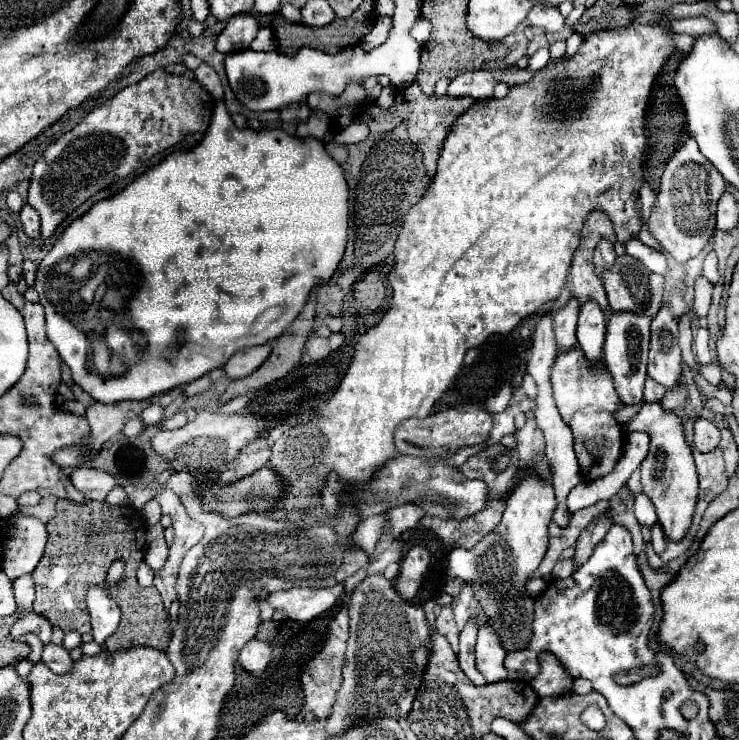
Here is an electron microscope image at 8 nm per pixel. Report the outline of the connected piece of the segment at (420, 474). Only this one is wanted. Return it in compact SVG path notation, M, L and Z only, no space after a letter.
M396 455L396 459L388 461L384 473L360 493L360 517L366 519L368 515L380 515L390 507L402 505L406 501L422 505L428 513L438 517L468 517L484 509L486 503L486 485L484 481L470 481L462 477L456 467L448 467L444 463L426 463L424 459L416 459L410 455Z

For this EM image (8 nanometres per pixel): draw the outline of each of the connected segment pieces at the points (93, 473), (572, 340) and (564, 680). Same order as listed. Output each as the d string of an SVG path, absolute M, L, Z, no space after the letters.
M76 467L70 479L72 485L80 493L84 493L86 499L94 499L94 501L104 501L106 495L116 487L116 479L112 475L94 467Z
M570 297L564 309L554 313L554 333L558 351L564 351L572 345L576 345L576 323L580 313L580 301L576 297Z
M542 651L538 661L540 661L538 677L536 681L530 681L538 697L556 697L571 690L571 676L565 671L560 661L556 661L554 655L550 655L548 651Z

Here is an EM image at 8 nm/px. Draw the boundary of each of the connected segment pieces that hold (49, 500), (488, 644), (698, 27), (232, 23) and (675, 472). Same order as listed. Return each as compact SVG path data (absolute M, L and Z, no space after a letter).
M46 495L46 497L42 497L40 505L36 505L36 507L20 507L20 511L28 513L28 515L34 515L34 517L38 517L42 521L50 521L54 517L54 505L56 505L56 497Z
M484 621L478 629L478 641L476 641L474 655L476 655L476 669L484 675L486 683L496 683L496 681L506 681L506 679L510 681L526 679L522 673L510 673L502 667L504 645L490 621Z
M705 17L673 19L670 23L670 28L675 33L688 34L693 37L704 33L718 33L713 21Z
M242 13L236 15L228 21L228 25L222 29L222 33L216 39L216 49L224 55L228 53L236 53L236 51L244 51L250 47L250 43L254 41L256 33L258 33L260 25L256 21L256 17Z
M660 401L644 403L640 413L628 421L628 433L630 431L644 431L650 435L650 451L640 465L642 491L652 499L666 537L678 541L688 531L698 497L698 473L692 451L684 441L682 417L678 417L674 411L666 411Z

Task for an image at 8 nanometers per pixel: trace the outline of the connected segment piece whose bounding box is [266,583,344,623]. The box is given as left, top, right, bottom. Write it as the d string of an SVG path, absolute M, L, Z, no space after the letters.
M338 583L334 587L324 589L290 589L290 591L276 591L268 595L268 603L274 611L282 611L286 617L294 621L312 621L320 613L328 611L338 597L344 593L344 587Z

